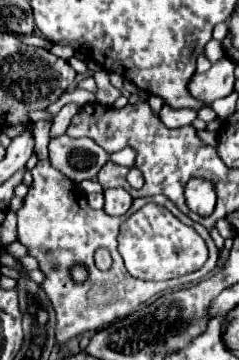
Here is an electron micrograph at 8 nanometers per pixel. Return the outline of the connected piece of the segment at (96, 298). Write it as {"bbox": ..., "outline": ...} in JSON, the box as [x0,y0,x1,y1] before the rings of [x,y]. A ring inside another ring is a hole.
{"bbox":[16,161,218,343],"outline":[[[38,161],[38,165],[32,169],[34,171],[34,183],[30,185],[30,191],[24,199],[24,205],[16,211],[18,241],[30,249],[30,253],[40,261],[40,269],[46,273],[46,281],[42,283],[46,295],[50,297],[58,323],[56,323],[56,339],[60,343],[66,343],[70,337],[76,337],[84,331],[100,329],[102,325],[122,319],[130,313],[134,313],[138,306],[147,303],[152,297],[166,289],[174,287],[184,287],[188,283],[196,283],[202,277],[208,277],[210,273],[216,271],[216,261],[218,261],[218,249],[209,235],[208,230],[192,221],[187,215],[183,214],[174,203],[167,200],[165,207],[170,210],[184,224],[193,227],[204,239],[210,255],[204,267],[188,277],[176,279],[176,281],[164,281],[164,283],[152,283],[152,281],[140,281],[134,279],[126,267],[124,261],[118,253],[118,231],[120,225],[134,213],[138,211],[144,201],[136,199],[130,207],[130,211],[122,217],[110,217],[104,211],[94,211],[86,203],[86,193],[70,181],[66,175],[62,175],[58,169],[50,165],[50,161]],[[98,247],[106,247],[112,253],[112,267],[108,271],[100,271],[94,263],[94,251]],[[46,251],[52,251],[46,255]],[[74,263],[86,263],[88,265],[88,281],[84,283],[74,283],[68,275],[68,269]]]}

